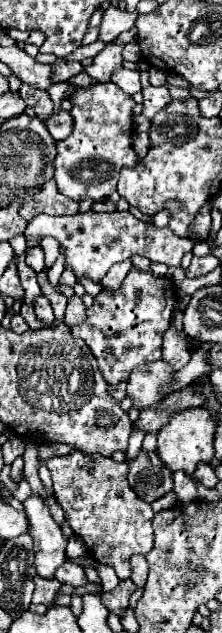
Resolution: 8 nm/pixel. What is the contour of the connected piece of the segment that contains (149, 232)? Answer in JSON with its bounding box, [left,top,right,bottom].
[26,211,194,283]

